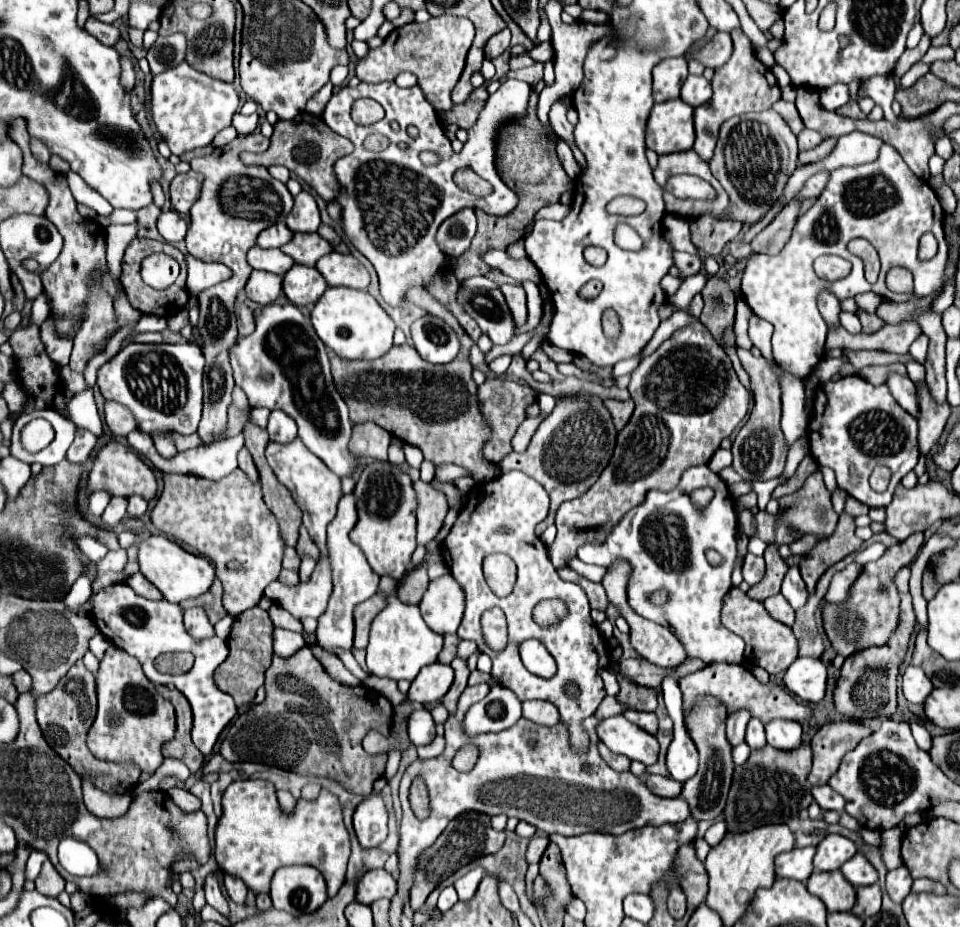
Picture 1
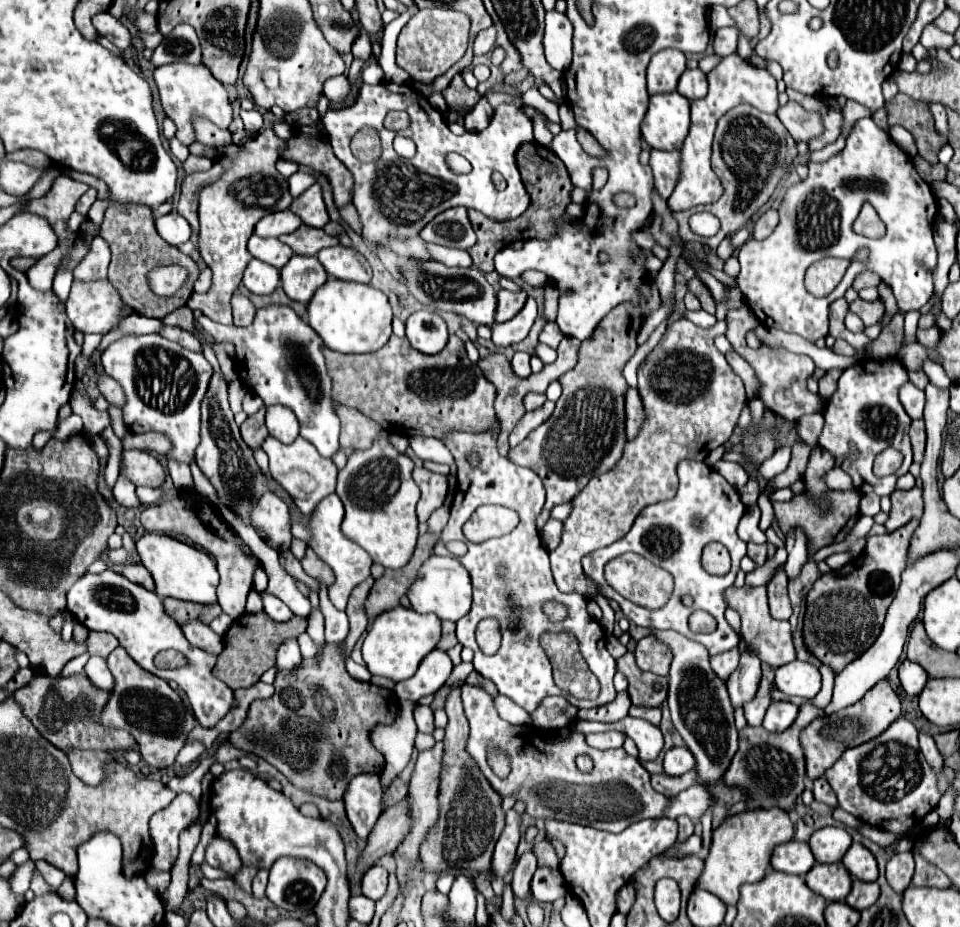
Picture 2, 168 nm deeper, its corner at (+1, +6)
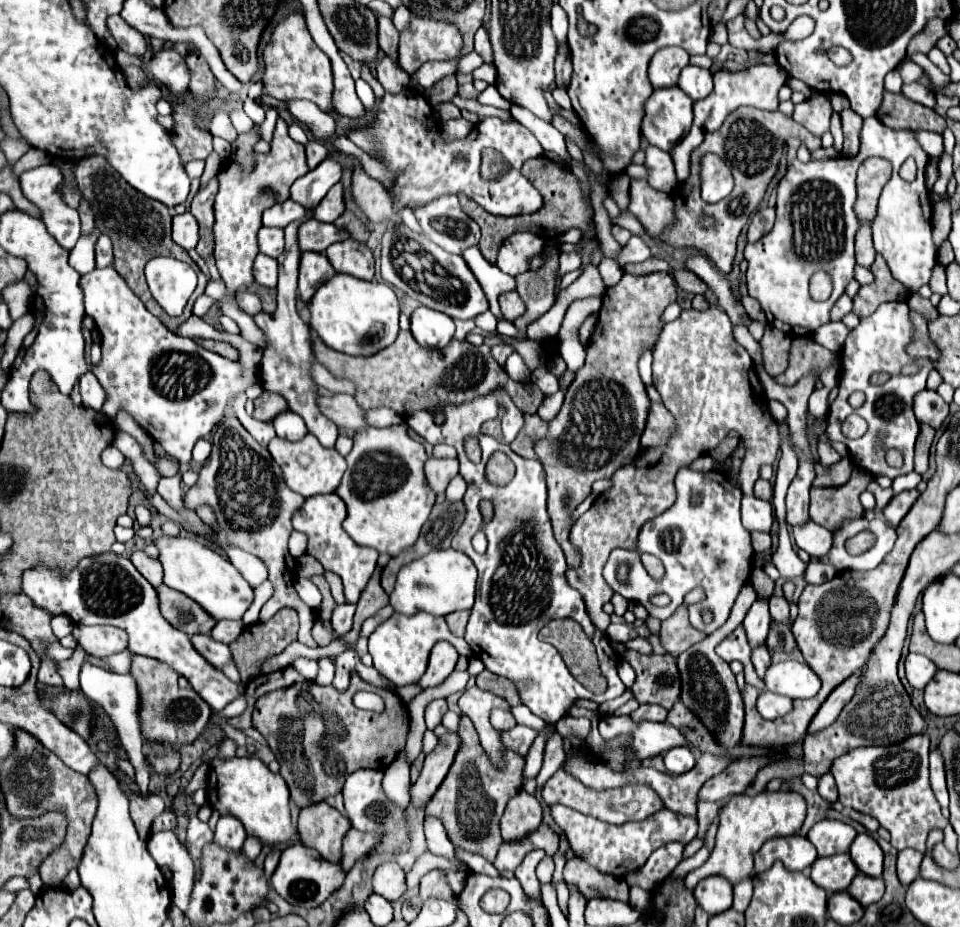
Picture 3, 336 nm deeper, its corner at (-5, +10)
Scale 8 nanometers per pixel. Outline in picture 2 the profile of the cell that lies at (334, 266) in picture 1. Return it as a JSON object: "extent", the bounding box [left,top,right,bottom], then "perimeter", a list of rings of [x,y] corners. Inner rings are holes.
{"extent":[317,246,371,284],"perimeter":[[[335,246],[335,248],[325,248],[317,254],[319,262],[327,270],[329,276],[339,278],[339,280],[351,280],[351,282],[361,282],[369,284],[371,276],[367,272],[365,258],[355,252],[355,248],[345,248],[345,246]]]}

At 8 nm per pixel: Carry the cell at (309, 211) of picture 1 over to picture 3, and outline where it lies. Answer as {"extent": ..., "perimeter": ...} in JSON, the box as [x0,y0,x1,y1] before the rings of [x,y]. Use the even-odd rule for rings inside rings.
{"extent":[313,184,345,222],"perimeter":[[[335,184],[329,194],[323,198],[323,202],[313,210],[313,218],[319,222],[335,222],[345,212],[343,202],[343,184]]]}

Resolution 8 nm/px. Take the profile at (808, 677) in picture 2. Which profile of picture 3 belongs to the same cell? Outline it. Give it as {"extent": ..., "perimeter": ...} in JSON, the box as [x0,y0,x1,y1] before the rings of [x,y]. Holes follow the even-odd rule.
{"extent":[765,659,821,698],"perimeter":[[[798,659],[771,663],[765,674],[765,688],[775,694],[783,694],[787,698],[811,698],[819,692],[821,682],[817,674]]]}

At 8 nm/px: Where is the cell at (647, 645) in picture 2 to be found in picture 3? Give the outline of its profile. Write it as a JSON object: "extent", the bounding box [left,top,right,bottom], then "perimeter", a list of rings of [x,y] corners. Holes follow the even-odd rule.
{"extent":[661,606,707,656],"perimeter":[[[681,606],[671,618],[661,622],[661,642],[663,642],[663,646],[667,648],[667,652],[671,656],[679,656],[691,644],[701,642],[705,636],[707,634],[703,634],[701,630],[695,630],[689,624],[687,608],[685,606]]]}

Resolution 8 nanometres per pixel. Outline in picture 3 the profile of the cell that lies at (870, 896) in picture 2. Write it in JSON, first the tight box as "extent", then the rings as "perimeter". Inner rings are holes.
{"extent":[847,872,885,906],"perimeter":[[[859,872],[851,886],[847,888],[847,892],[861,904],[861,906],[869,906],[869,904],[875,904],[877,900],[881,900],[883,892],[885,892],[885,882],[883,878],[871,878],[863,872]]]}

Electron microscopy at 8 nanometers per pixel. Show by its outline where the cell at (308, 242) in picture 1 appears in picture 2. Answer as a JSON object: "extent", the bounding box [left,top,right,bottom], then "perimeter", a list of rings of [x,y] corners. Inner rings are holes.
{"extent":[279,226,339,256],"perimeter":[[[299,226],[295,232],[285,234],[279,238],[283,244],[287,244],[295,254],[303,254],[303,256],[315,256],[321,248],[327,246],[337,246],[339,240],[325,234],[319,228],[311,228],[311,226]]]}

